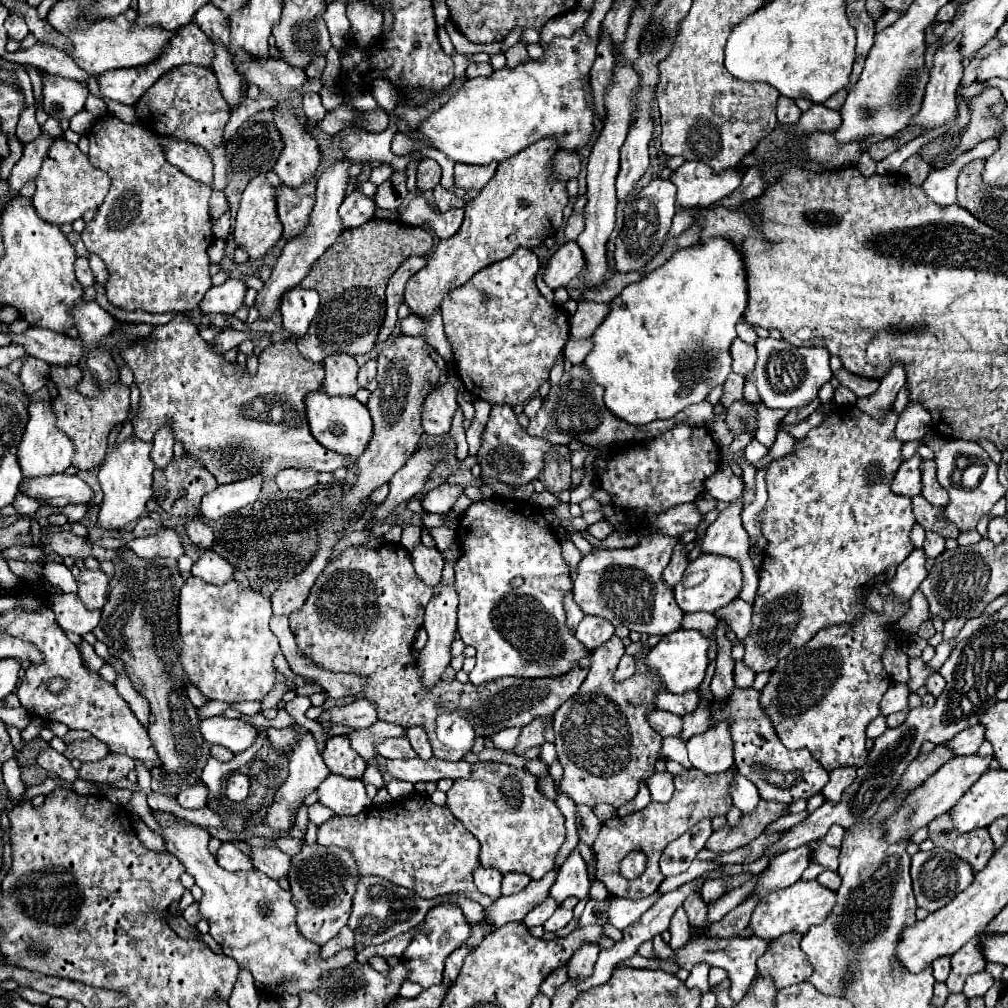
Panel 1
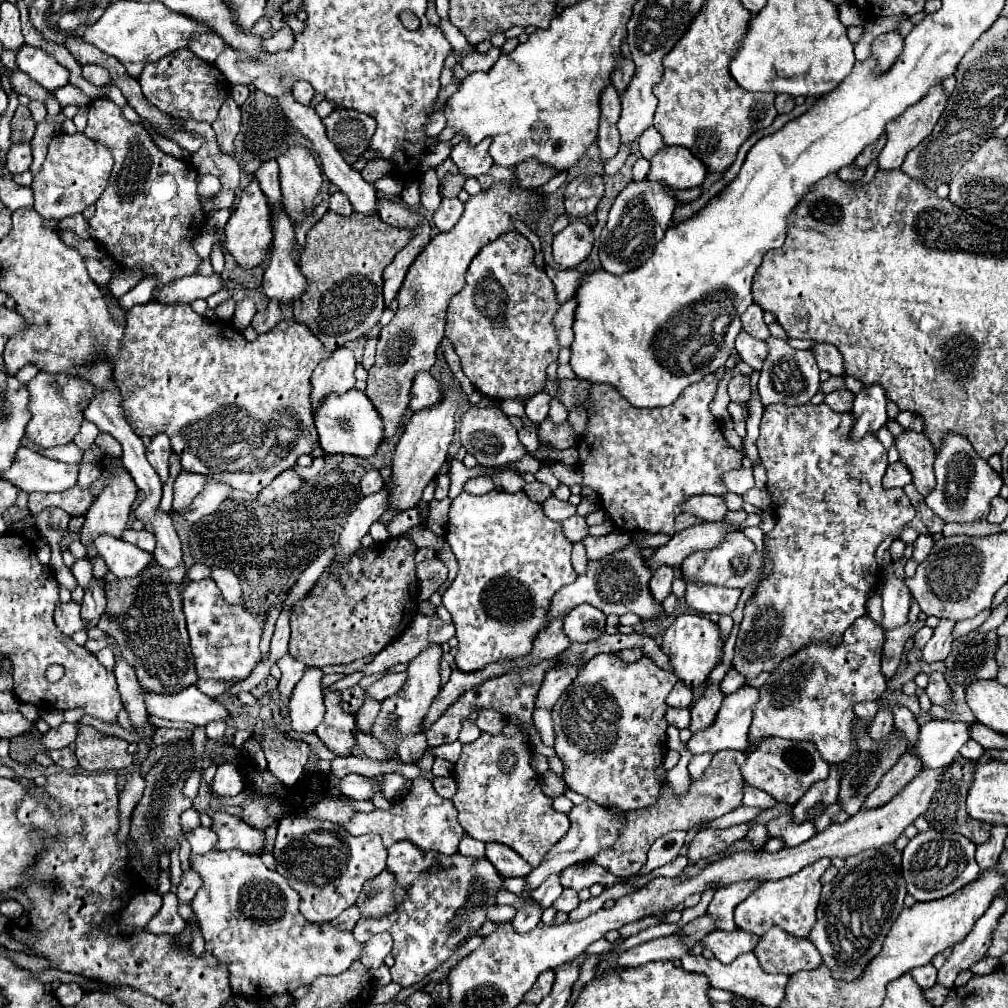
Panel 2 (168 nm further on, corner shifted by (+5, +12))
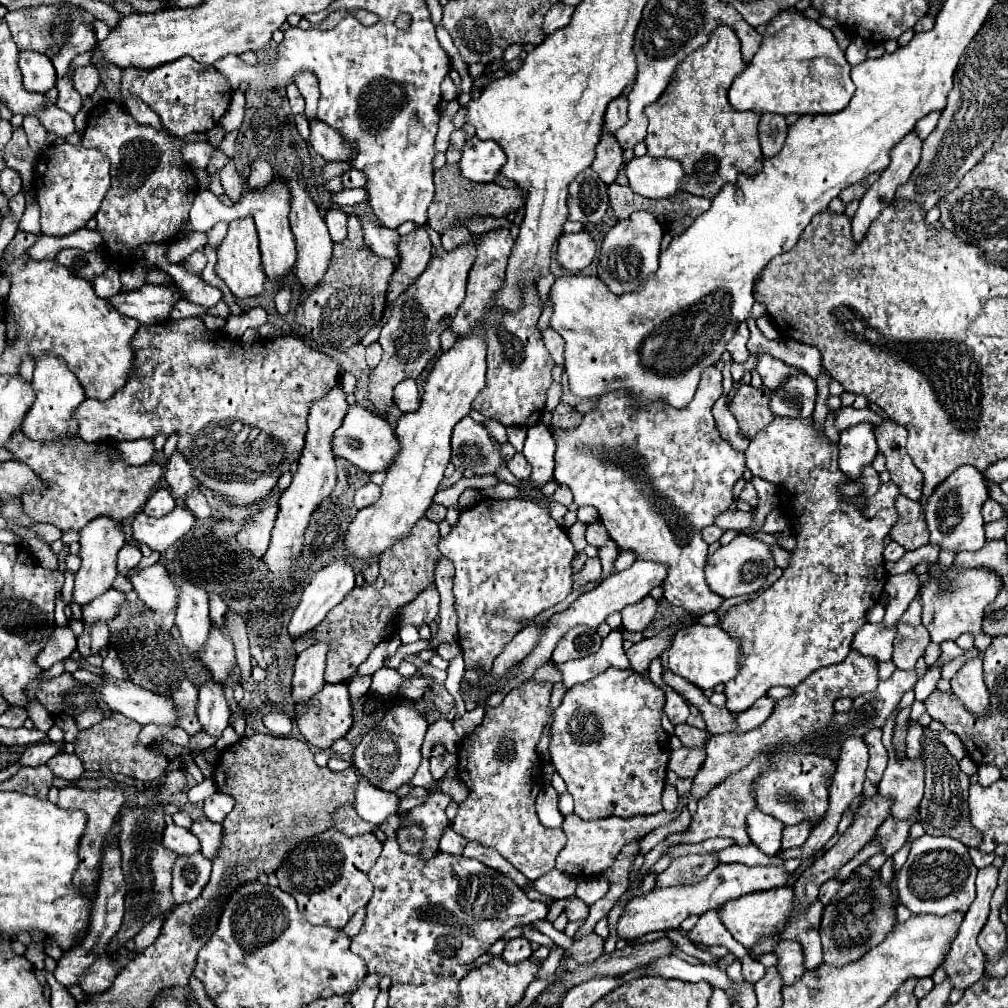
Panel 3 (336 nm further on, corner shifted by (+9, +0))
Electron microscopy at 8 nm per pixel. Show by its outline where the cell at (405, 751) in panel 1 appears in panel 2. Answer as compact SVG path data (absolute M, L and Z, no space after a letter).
M422 732L410 734L410 738L402 738L402 742L398 744L398 754L400 754L402 762L410 762L410 764L414 764L418 758L422 758L426 750L428 750L426 736Z

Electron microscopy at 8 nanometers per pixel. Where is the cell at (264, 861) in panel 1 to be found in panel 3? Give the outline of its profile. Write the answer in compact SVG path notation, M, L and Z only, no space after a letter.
M196 818L190 826L190 832L200 840L200 852L212 860L222 844L222 824L214 824L206 818Z

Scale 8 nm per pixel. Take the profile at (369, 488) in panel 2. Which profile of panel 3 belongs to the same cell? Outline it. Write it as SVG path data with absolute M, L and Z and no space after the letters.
M368 482L366 486L362 486L362 488L356 490L356 494L354 494L354 504L356 504L356 508L360 510L360 508L366 508L366 506L374 504L378 498L380 498L380 486Z

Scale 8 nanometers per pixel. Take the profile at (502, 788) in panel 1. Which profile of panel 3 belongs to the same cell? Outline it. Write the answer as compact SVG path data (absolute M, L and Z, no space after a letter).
M550 682L524 684L524 686L508 692L500 706L496 706L496 708L486 706L486 714L484 714L482 724L478 724L474 728L474 732L468 734L460 744L458 766L456 766L458 778L468 788L468 800L464 804L460 804L460 812L454 818L452 828L458 834L462 834L466 840L476 840L482 846L498 850L530 882L554 868L556 856L566 844L564 830L542 826L536 816L536 808L534 808L536 794L544 786L542 760L536 752L536 746L538 746L540 736L544 734L546 724L550 722L550 692L552 692Z

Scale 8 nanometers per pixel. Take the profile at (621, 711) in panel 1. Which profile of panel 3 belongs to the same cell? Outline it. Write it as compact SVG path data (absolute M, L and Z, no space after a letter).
M610 668L610 670L590 678L590 682L574 686L574 690L570 690L564 696L562 704L554 712L554 722L552 722L552 730L550 730L550 760L552 760L554 768L556 768L556 772L566 782L570 796L574 798L574 814L576 816L580 816L582 820L588 822L588 820L610 818L610 816L630 818L630 816L638 816L638 814L656 814L658 810L662 810L660 796L662 796L662 790L664 790L664 784L666 784L666 764L668 764L668 758L670 758L668 734L660 726L660 710L662 710L662 706L664 706L664 694L654 682L646 682L634 670L616 670L616 668Z

